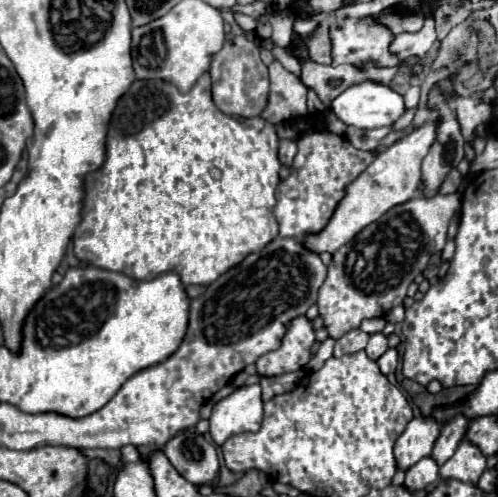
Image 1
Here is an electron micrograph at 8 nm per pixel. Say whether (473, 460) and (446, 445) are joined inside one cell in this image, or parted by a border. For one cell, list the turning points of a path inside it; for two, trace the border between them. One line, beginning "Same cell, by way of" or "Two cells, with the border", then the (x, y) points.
Two cells, with the border (439, 466), (442, 466), (454, 455), (460, 441), (465, 438)

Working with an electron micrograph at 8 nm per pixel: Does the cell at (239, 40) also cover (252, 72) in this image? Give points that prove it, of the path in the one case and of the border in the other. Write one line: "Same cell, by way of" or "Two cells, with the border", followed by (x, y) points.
Same cell, by way of (243, 56)

